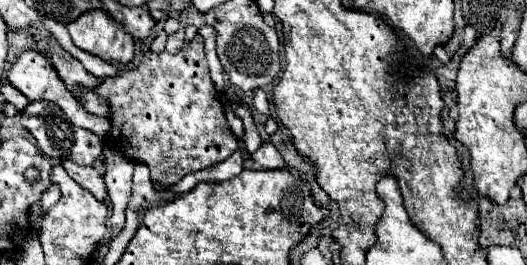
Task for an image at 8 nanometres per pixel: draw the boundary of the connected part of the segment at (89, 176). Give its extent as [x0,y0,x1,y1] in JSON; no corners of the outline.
[64,161,106,201]

